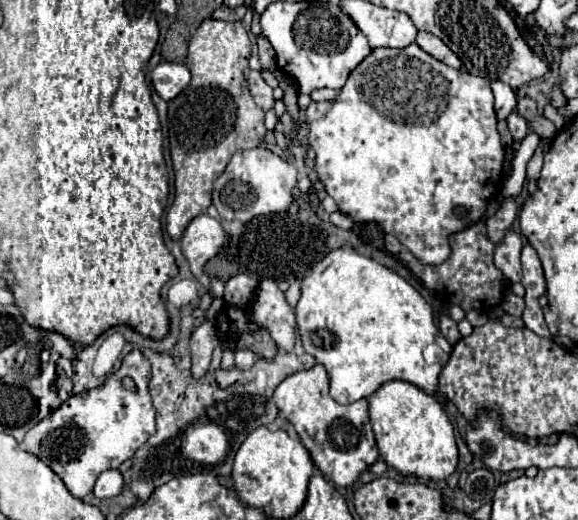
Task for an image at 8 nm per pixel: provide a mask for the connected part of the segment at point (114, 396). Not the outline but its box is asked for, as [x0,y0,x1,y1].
[20,353,156,497]

